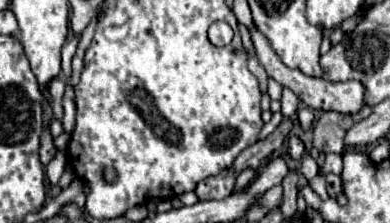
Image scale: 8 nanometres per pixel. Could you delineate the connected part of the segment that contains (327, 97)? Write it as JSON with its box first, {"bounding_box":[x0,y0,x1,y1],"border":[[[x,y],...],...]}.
{"bounding_box":[251,31,365,113],"border":[[[253,31],[251,33],[253,37],[253,43],[255,43],[255,51],[257,51],[257,59],[259,63],[263,65],[263,69],[267,71],[269,77],[273,77],[277,83],[281,83],[283,87],[289,87],[307,107],[313,107],[313,109],[323,109],[323,111],[339,111],[339,113],[359,113],[363,107],[365,107],[365,87],[363,83],[357,83],[357,81],[345,81],[345,83],[331,83],[331,81],[325,81],[325,79],[317,79],[317,77],[307,77],[303,75],[301,71],[297,69],[289,69],[281,63],[281,59],[277,57],[277,53],[269,47],[269,41],[265,39],[265,35],[261,35],[259,31]]]}

